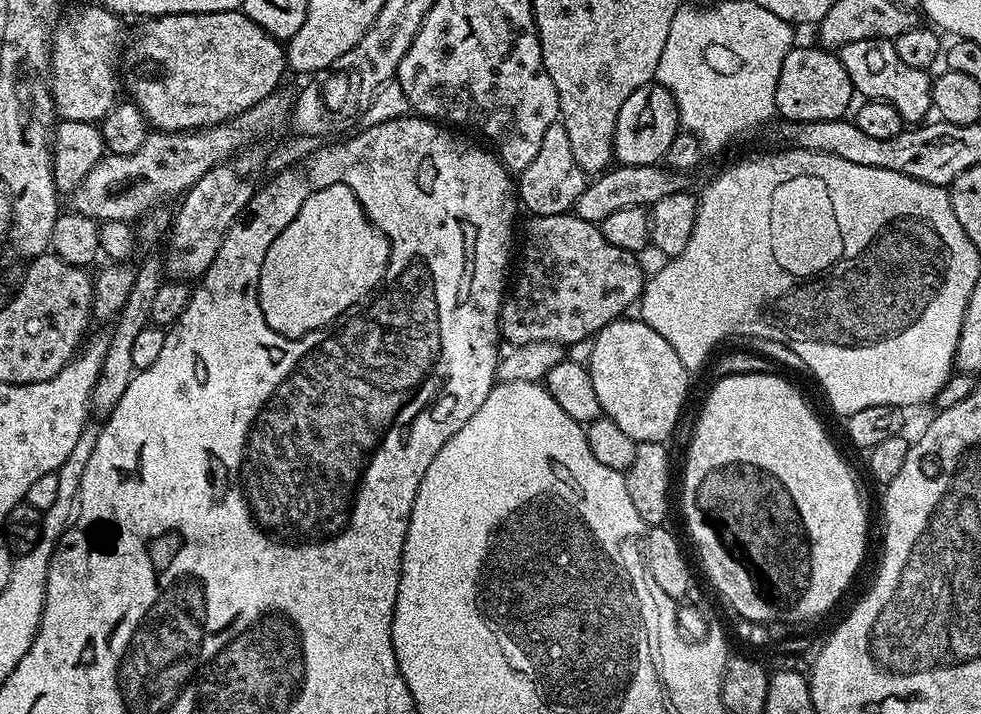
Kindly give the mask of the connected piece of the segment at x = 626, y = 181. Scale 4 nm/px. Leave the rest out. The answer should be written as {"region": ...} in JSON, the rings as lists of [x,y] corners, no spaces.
{"region":[[[647,164],[646,166],[612,166],[603,174],[597,175],[582,190],[582,198],[578,198],[574,215],[586,222],[600,225],[614,210],[626,210],[627,208],[644,208],[658,198],[666,198],[666,194],[685,191],[686,184],[679,171],[660,164]]]}

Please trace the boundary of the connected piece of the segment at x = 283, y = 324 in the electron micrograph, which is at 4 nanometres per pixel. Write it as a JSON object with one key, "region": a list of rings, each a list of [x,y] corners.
{"region":[[[332,183],[312,192],[295,219],[271,243],[259,274],[259,305],[266,324],[283,337],[296,339],[307,332],[328,327],[348,308],[369,297],[383,281],[388,268],[388,237],[366,215],[352,188],[344,183]]]}

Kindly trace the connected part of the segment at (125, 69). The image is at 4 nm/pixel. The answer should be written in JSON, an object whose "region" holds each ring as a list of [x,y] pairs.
{"region":[[[243,11],[235,12],[183,12],[182,14],[170,14],[169,16],[157,16],[143,21],[140,33],[127,41],[122,52],[122,84],[130,95],[131,103],[137,104],[142,114],[148,120],[153,129],[162,132],[191,132],[197,128],[209,128],[215,124],[221,124],[224,120],[233,120],[238,114],[250,110],[262,98],[266,98],[271,92],[281,87],[280,79],[286,73],[286,48],[275,36],[271,36],[266,30],[262,30]]]}

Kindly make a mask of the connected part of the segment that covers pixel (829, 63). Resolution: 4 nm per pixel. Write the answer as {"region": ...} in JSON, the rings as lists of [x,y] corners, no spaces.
{"region":[[[815,46],[816,48],[795,48],[789,47],[783,53],[780,61],[780,73],[778,74],[778,82],[776,83],[776,99],[774,108],[777,113],[780,112],[788,122],[818,122],[819,120],[838,120],[845,115],[844,112],[848,107],[851,109],[852,96],[854,97],[854,89],[850,82],[850,74],[846,74],[846,66],[842,66],[839,55],[835,51],[829,50],[823,46]]]}

